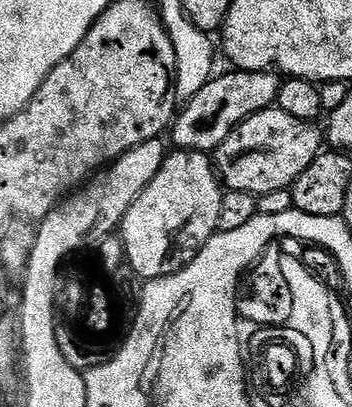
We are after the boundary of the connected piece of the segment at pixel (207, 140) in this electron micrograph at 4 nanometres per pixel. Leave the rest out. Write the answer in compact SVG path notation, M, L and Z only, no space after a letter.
M228 70L225 76L213 75L194 98L190 98L177 111L171 125L170 137L177 149L185 152L215 153L216 147L234 131L246 118L258 114L262 110L273 107L276 95L282 83L275 71L241 72Z

